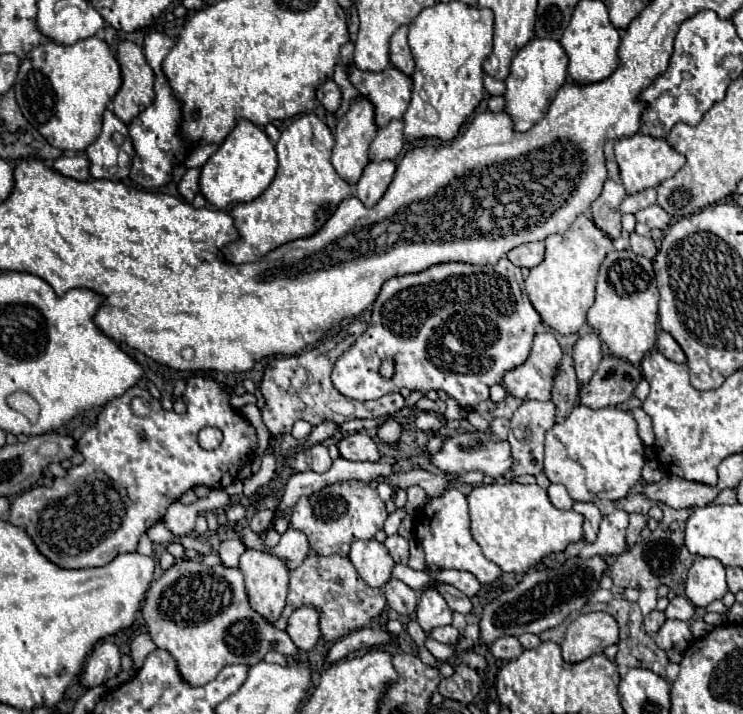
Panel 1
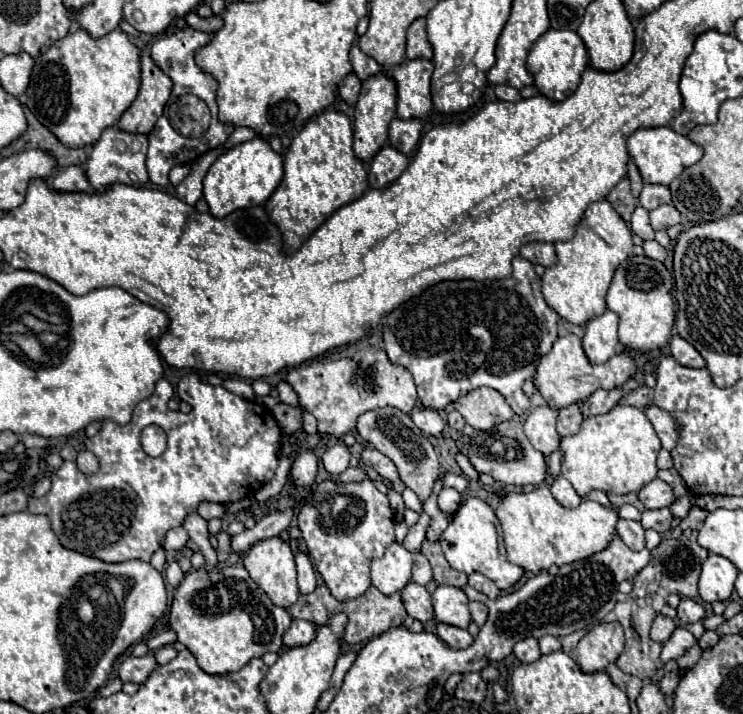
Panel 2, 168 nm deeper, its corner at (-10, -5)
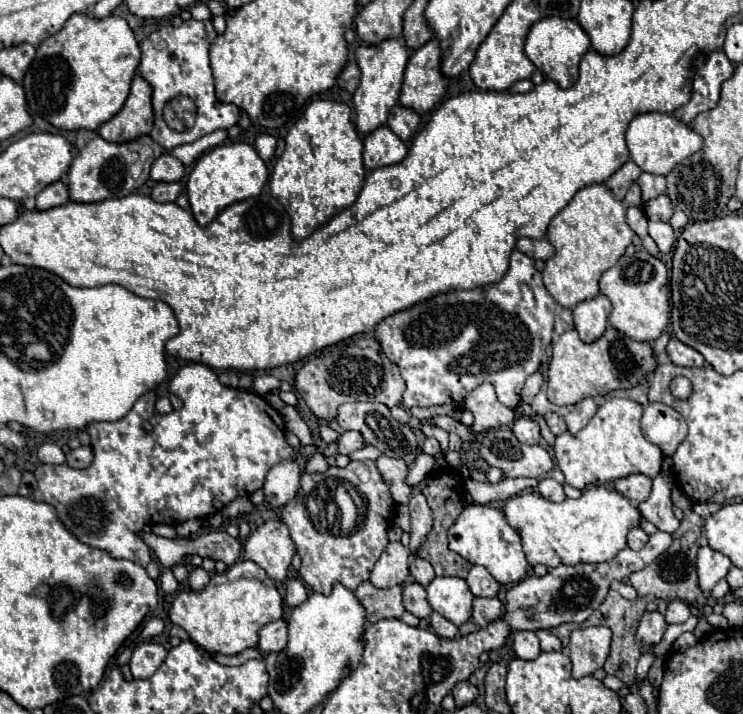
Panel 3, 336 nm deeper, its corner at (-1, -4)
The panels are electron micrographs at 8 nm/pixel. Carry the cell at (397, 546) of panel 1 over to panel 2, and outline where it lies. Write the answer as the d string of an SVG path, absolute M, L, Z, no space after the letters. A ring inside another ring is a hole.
M414 552L414 570L412 570L412 580L418 582L420 586L428 586L432 582L432 566L426 560L422 552Z

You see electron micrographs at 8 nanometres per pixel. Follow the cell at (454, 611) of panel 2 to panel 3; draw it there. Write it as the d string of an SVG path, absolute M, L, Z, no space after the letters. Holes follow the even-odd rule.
M435 577L427 587L427 601L433 611L455 623L457 627L469 621L473 593L465 579L459 577Z

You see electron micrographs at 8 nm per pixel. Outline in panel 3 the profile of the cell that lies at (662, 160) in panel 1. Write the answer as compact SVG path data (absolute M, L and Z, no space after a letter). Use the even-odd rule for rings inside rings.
M643 113L633 117L633 121L629 123L627 147L631 153L631 161L641 171L653 173L653 175L669 175L677 163L691 157L703 147L703 139L695 131L691 131L687 125L679 123L673 115Z

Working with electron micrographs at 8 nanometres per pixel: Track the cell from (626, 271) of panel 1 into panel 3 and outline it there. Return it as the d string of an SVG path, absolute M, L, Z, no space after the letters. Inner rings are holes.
M637 251L635 255L623 255L615 267L603 273L599 281L599 289L613 305L609 315L611 327L623 331L629 339L639 343L651 343L661 337L661 333L669 327L669 275L667 267L651 257L647 251Z

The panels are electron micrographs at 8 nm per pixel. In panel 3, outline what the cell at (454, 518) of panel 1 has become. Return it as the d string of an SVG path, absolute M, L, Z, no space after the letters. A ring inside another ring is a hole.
M467 505L459 513L457 521L447 531L449 547L457 555L463 555L471 565L483 565L501 585L515 585L517 581L527 577L529 565L521 551L521 539L513 527L505 521L499 509L489 505Z

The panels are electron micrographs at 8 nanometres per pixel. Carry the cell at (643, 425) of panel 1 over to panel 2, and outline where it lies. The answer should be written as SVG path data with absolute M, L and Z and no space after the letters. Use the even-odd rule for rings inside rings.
M650 406L646 408L646 416L648 420L652 422L660 442L662 442L662 448L666 448L668 452L676 446L678 442L678 426L676 426L676 420L670 412L658 408L658 406Z

